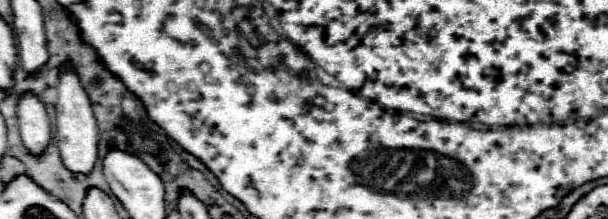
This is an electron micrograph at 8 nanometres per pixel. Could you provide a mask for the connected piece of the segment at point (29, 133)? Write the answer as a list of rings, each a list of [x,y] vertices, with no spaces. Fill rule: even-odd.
[[[24,91],[18,97],[16,111],[18,111],[20,135],[26,149],[34,155],[42,153],[50,141],[50,129],[52,129],[48,113],[46,113],[46,105],[40,101],[36,93]]]

